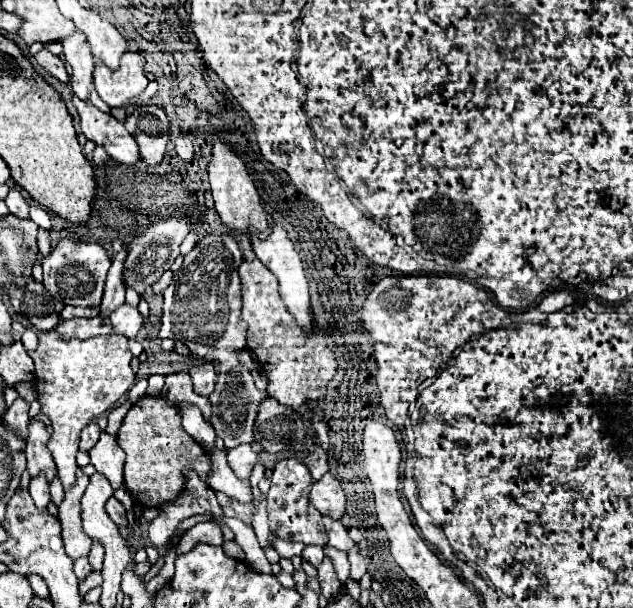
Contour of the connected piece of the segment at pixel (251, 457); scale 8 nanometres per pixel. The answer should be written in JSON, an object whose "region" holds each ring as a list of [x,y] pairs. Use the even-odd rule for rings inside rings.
{"region":[[[238,445],[234,449],[228,449],[228,463],[238,479],[248,479],[256,461],[258,453],[252,445]]]}

